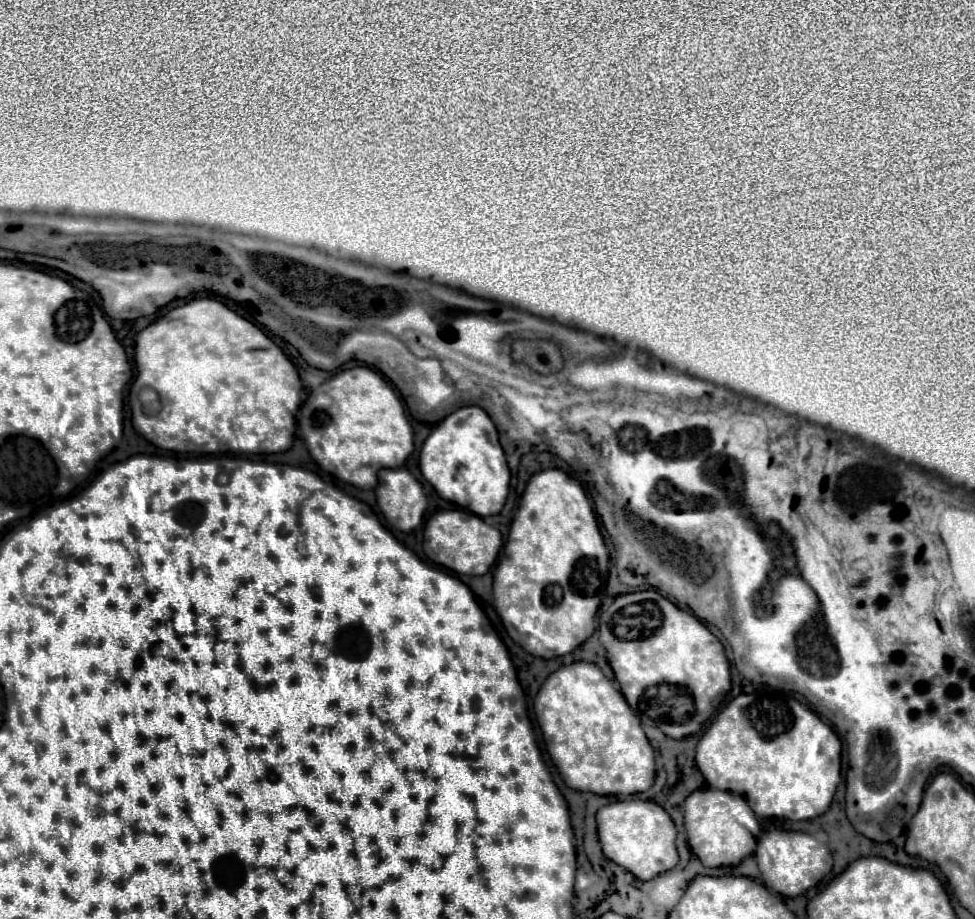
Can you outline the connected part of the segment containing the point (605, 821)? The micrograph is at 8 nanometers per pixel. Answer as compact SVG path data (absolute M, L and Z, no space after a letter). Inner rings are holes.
M625 799L601 807L597 811L597 831L605 857L641 881L649 881L659 873L673 869L679 861L675 847L675 825L667 811L655 801Z

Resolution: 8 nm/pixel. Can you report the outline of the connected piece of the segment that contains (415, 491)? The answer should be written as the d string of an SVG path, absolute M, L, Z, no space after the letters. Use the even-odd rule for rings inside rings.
M383 469L375 493L377 505L393 529L413 531L423 523L427 497L407 469Z

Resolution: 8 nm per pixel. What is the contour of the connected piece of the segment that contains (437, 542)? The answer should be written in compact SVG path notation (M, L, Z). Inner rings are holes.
M451 509L435 513L425 525L423 551L433 561L459 575L485 575L497 559L501 549L501 535L475 513Z

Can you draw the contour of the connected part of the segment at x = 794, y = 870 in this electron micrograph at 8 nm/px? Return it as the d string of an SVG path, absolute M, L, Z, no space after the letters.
M772 829L763 832L757 841L755 859L761 871L763 885L783 897L801 895L809 887L817 885L833 869L833 857L829 847L803 831Z

